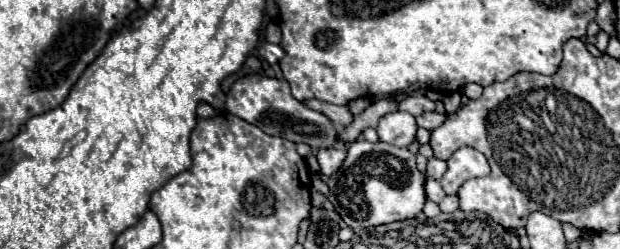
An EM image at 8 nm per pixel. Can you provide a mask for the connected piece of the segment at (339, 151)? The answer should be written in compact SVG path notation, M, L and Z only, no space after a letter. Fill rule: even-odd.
M331 146L331 148L317 150L317 160L321 164L321 172L325 176L331 176L333 172L337 172L339 166L343 164L345 156L347 156L347 148L345 146Z

